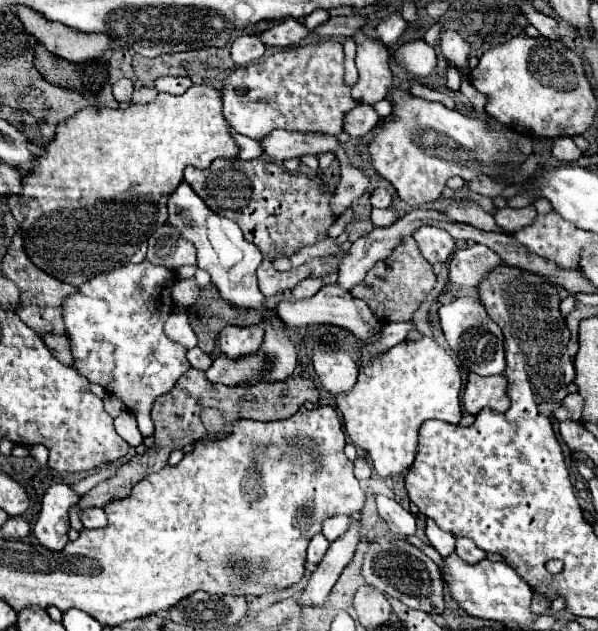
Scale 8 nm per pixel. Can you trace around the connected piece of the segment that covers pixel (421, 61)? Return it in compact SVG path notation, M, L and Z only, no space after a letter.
M414 40L398 46L392 58L398 68L422 78L430 76L430 72L436 68L436 52L424 40Z

